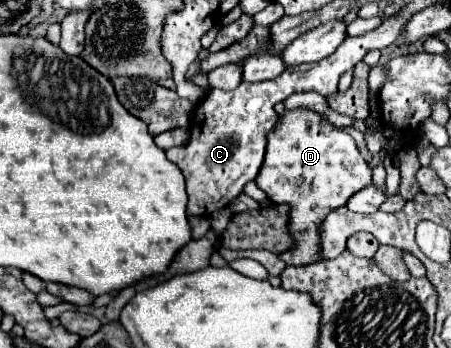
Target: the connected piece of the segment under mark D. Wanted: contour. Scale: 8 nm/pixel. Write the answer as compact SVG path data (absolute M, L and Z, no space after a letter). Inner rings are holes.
M285 109L277 127L269 133L265 163L257 187L277 205L289 205L289 231L295 245L281 253L287 265L309 265L321 259L321 223L327 213L343 207L361 187L369 187L371 167L361 157L355 139L309 109Z

